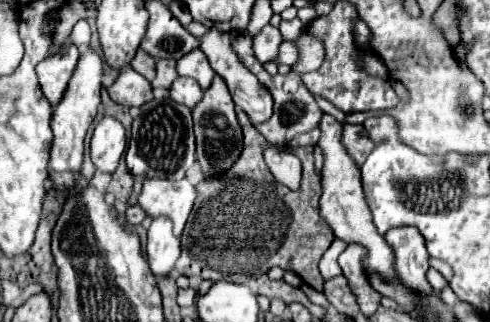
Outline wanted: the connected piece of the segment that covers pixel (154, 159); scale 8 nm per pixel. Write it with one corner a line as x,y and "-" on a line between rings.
151,100
141,106
141,114
133,120
131,138
127,144
125,160
133,176
143,178
169,178
179,180
195,162
195,136
191,108
171,100

